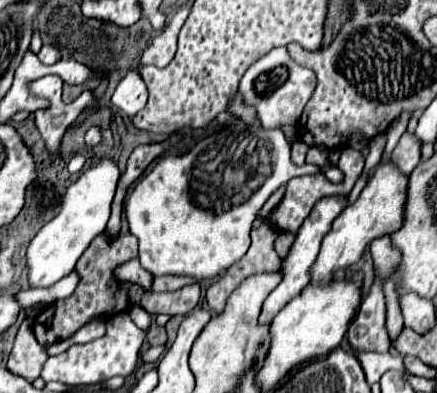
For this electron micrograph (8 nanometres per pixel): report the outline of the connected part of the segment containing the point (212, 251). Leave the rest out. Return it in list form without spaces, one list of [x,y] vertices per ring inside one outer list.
[[[281,128],[261,130],[261,164],[249,172],[243,182],[225,184],[205,172],[203,150],[197,144],[185,154],[169,154],[135,186],[127,204],[125,216],[129,232],[138,240],[141,266],[153,276],[193,276],[199,280],[217,278],[223,270],[245,256],[249,248],[251,224],[267,198],[287,180],[311,174],[311,166],[295,166],[291,162],[289,142]]]

